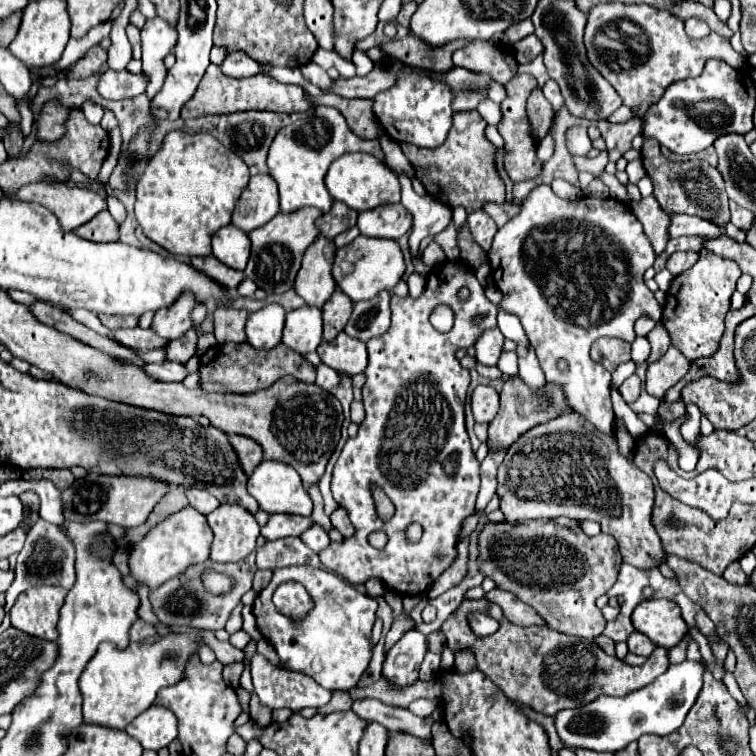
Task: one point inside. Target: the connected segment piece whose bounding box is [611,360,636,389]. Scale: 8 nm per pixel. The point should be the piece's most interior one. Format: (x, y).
(626, 369)

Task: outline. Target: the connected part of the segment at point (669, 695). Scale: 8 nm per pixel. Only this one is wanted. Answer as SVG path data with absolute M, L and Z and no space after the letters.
M703 659L683 661L671 665L661 677L657 677L651 685L637 689L625 697L609 697L601 695L589 705L579 709L563 709L555 719L555 729L565 747L585 747L593 751L619 751L627 747L631 741L637 741L641 735L669 735L681 727L685 715L693 707L697 693L703 685L703 671L707 669Z

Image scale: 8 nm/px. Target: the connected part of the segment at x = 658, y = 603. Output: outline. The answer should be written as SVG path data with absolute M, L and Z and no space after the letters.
M669 599L641 601L633 615L633 627L647 635L655 645L671 649L687 635L687 623L681 617L677 603Z

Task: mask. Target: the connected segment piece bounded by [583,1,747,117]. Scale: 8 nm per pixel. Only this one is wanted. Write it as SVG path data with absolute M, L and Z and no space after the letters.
M611 1L593 7L587 13L583 43L589 63L615 87L619 97L623 97L623 103L633 107L639 117L657 103L673 81L697 77L707 59L723 59L733 67L747 67L745 57L735 53L725 37L709 33L707 37L693 41L685 35L683 21L679 17L649 5L625 5Z

